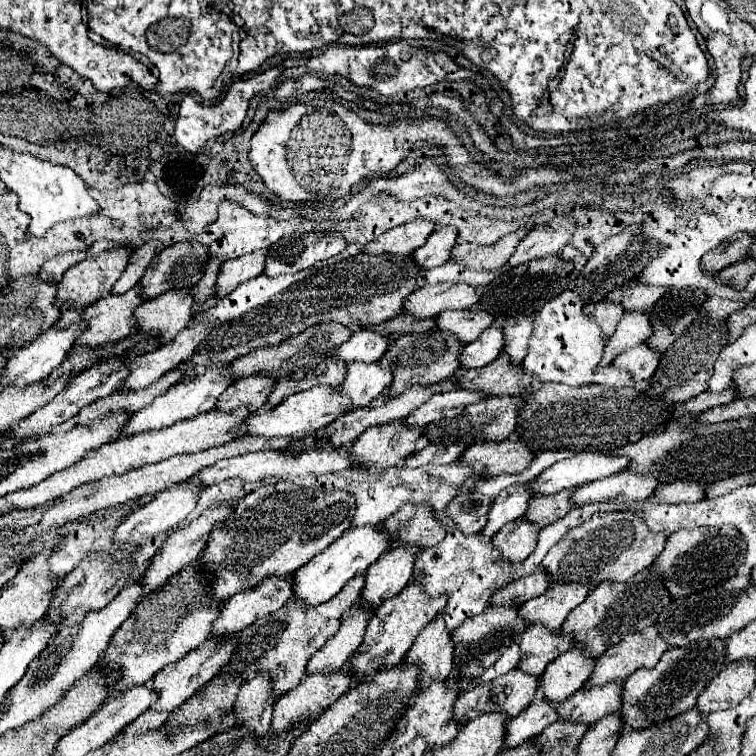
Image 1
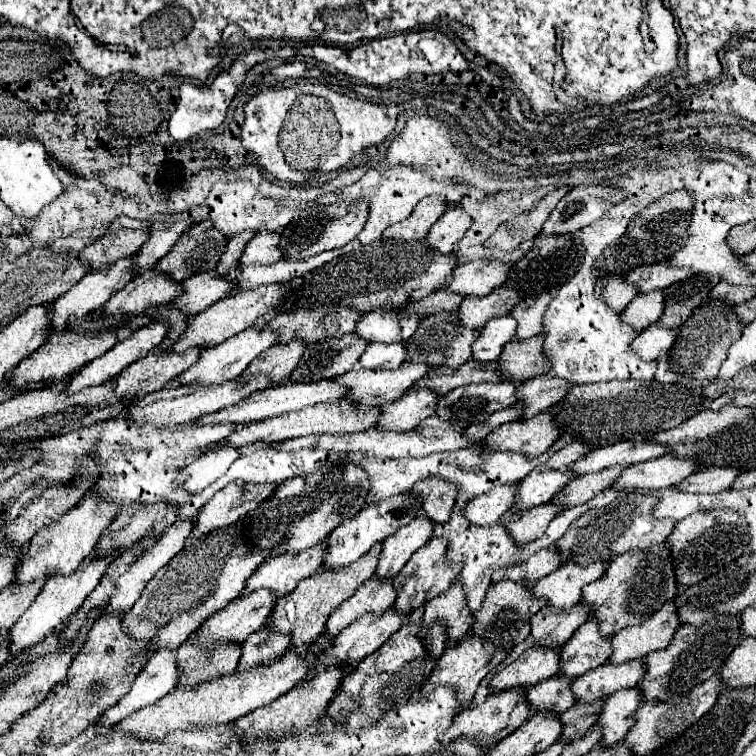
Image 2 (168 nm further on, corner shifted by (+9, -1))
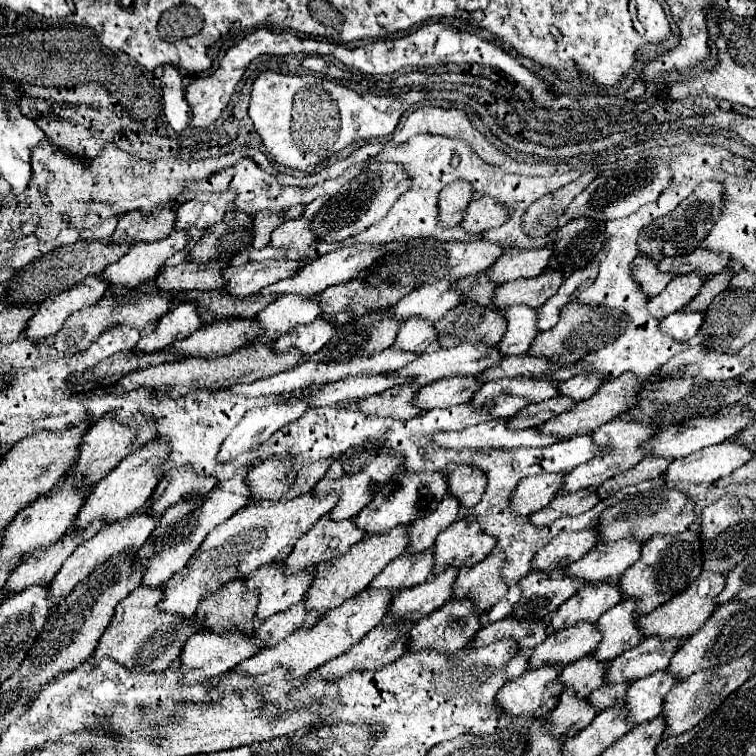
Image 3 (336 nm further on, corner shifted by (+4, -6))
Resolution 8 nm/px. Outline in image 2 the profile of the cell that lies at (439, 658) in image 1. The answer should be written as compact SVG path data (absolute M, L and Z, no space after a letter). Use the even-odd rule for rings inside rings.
M454 580L446 592L424 604L424 624L434 622L436 618L448 624L448 638L452 642L458 642L468 630L472 630L474 614L466 604L466 596L458 580Z

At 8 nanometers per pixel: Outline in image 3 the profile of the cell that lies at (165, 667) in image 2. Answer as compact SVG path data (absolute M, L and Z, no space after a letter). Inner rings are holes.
M197 631L193 633L187 641L185 647L181 649L179 655L179 673L183 677L183 685L195 685L211 677L219 677L229 667L235 667L243 659L249 659L249 655L255 655L259 651L259 645L253 637L243 639L241 635L219 635L219 633L209 633L209 631Z

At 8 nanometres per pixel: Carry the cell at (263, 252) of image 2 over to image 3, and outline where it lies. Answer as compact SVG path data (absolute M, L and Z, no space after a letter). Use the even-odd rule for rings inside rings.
M291 219L281 223L271 235L271 247L295 247L299 253L305 253L313 245L311 221L309 219Z

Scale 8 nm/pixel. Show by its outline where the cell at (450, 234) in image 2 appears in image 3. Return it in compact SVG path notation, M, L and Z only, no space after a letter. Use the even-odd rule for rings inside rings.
M481 197L469 203L465 209L465 219L461 219L459 227L469 235L481 235L489 229L499 227L505 223L505 219L509 219L509 211L505 207L501 207L491 197Z

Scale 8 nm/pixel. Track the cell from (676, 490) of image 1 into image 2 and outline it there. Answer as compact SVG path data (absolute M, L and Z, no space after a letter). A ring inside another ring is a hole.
M710 466L706 470L696 472L688 482L680 482L680 490L684 492L722 492L732 488L734 480L738 478L738 470L732 466Z

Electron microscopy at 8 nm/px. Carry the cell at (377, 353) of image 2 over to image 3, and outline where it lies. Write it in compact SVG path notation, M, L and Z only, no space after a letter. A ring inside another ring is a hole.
M409 319L399 329L391 347L397 347L401 351L417 351L417 355L423 355L427 347L435 341L435 337L437 337L435 327L421 319Z

